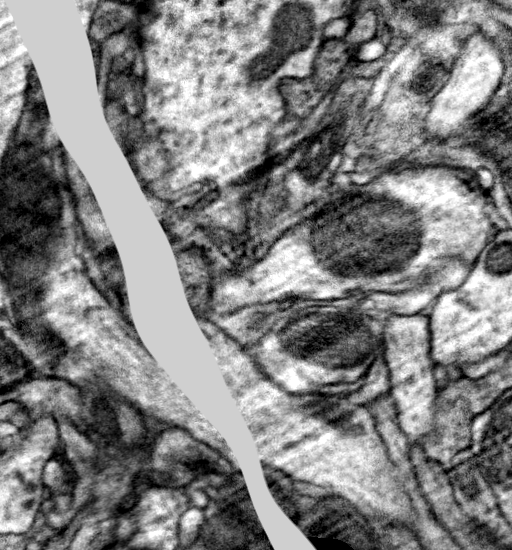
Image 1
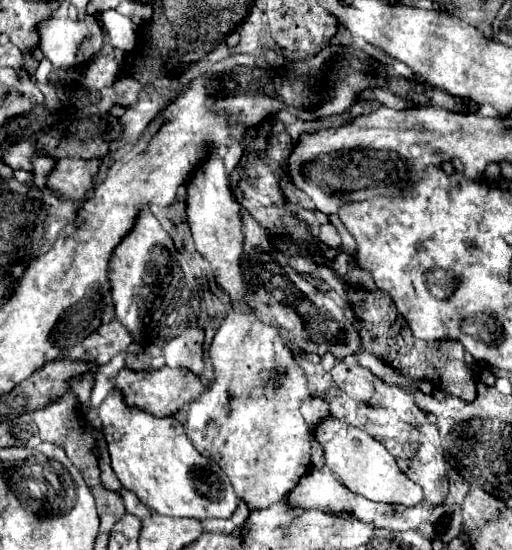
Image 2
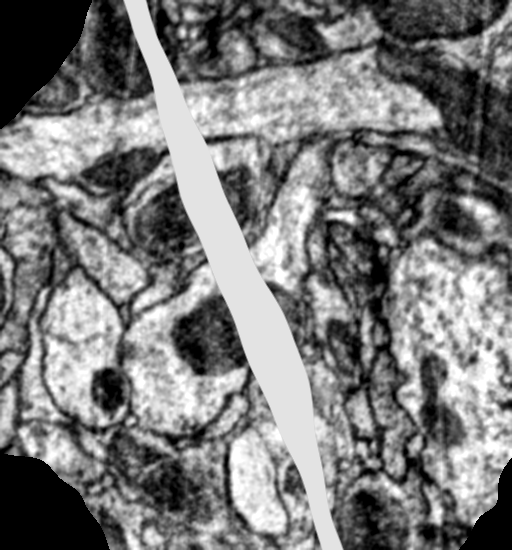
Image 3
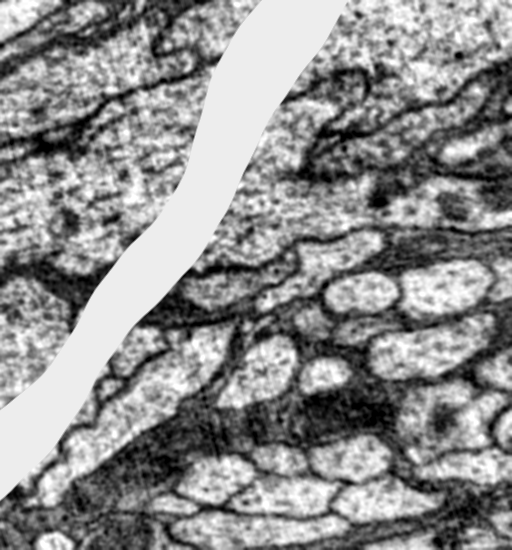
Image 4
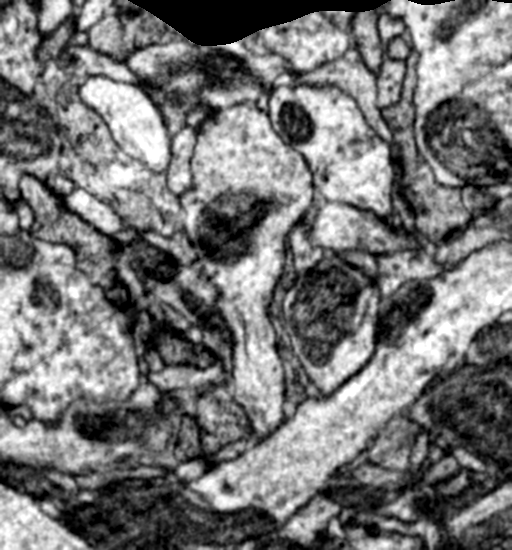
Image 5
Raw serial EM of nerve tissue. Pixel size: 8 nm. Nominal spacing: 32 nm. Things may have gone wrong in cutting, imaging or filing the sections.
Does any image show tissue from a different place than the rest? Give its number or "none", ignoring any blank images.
4

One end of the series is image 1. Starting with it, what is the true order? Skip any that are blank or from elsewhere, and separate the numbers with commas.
1, 3, 5, 2

